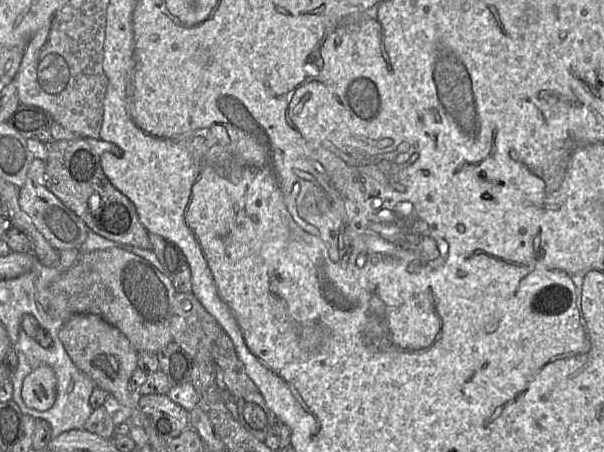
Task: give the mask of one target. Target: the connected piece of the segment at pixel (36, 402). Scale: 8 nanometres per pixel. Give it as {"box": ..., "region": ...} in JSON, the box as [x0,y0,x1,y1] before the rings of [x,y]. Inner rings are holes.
{"box":[22,365,57,411],"region":[[[48,365],[34,368],[22,384],[22,398],[25,404],[38,411],[49,410],[57,395],[57,377]]]}

